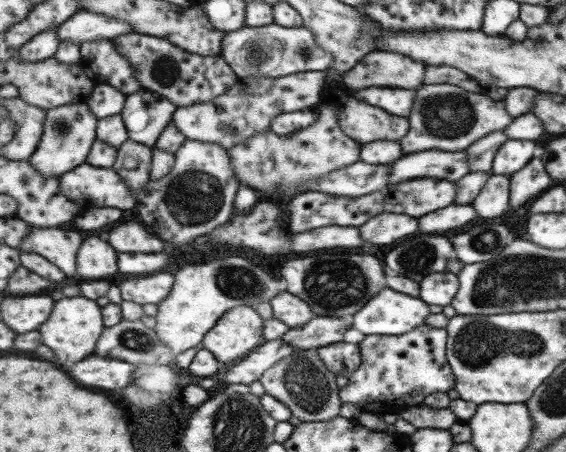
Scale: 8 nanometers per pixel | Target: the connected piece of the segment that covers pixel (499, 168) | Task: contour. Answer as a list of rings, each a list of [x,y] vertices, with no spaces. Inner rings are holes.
[[[509,139],[495,152],[492,159],[490,173],[495,175],[506,175],[520,169],[533,157],[535,143],[533,141],[519,141]]]

